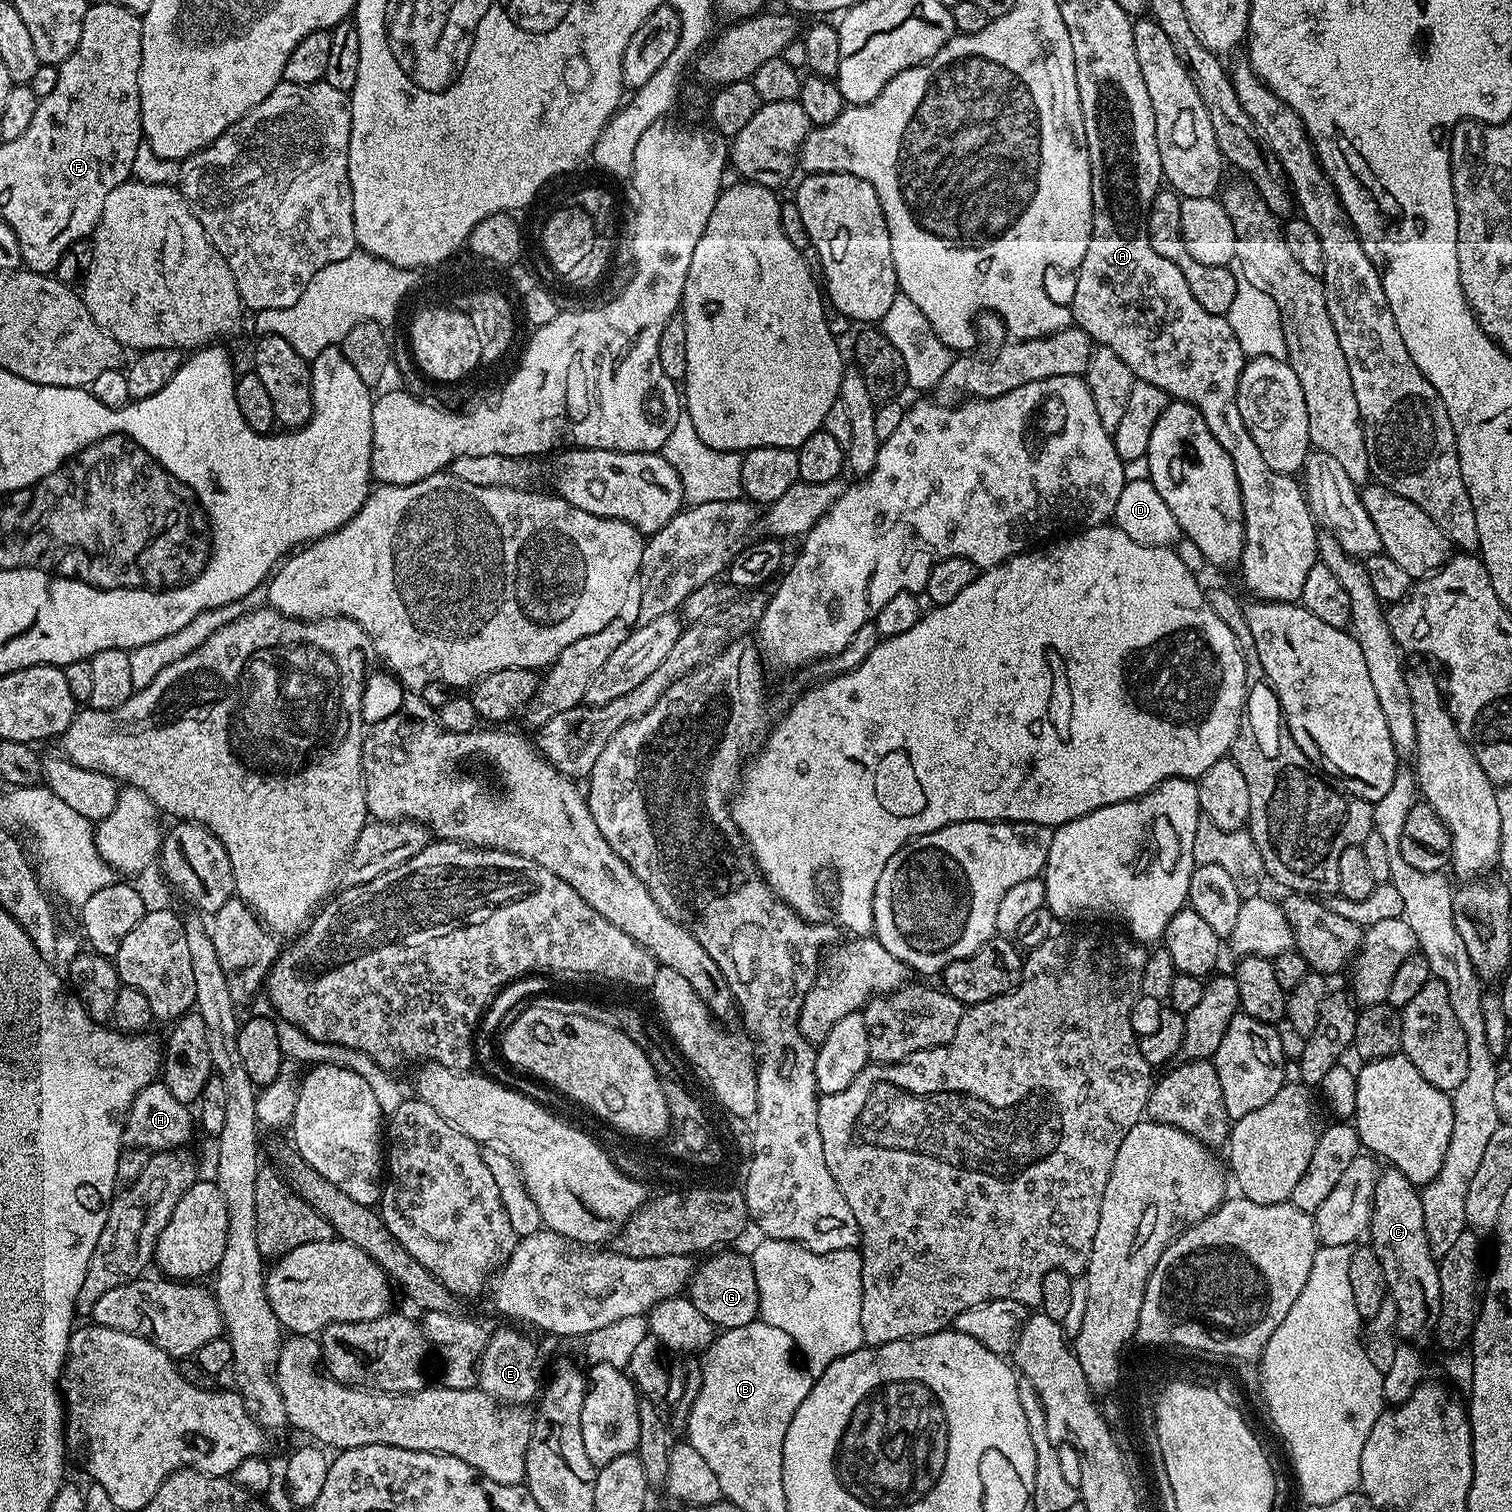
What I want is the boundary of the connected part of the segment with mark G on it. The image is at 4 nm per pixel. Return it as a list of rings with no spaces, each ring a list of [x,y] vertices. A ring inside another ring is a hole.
[[[720,1250],[699,1261],[688,1282],[686,1295],[701,1314],[717,1329],[723,1330],[734,1326],[746,1326],[758,1319],[760,1314],[760,1295],[754,1278],[754,1266],[751,1255],[740,1252]]]

